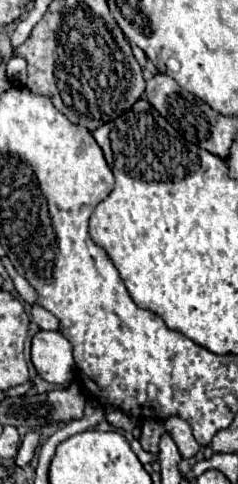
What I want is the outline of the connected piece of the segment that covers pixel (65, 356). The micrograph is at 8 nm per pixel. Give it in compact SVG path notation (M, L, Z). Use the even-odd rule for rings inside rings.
M38 331L32 339L32 365L48 383L70 383L76 371L72 345L58 331Z

